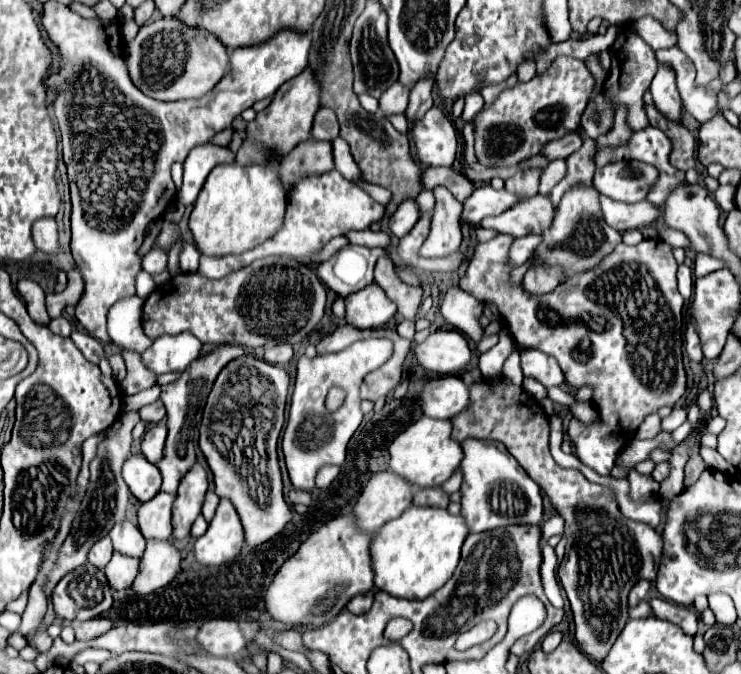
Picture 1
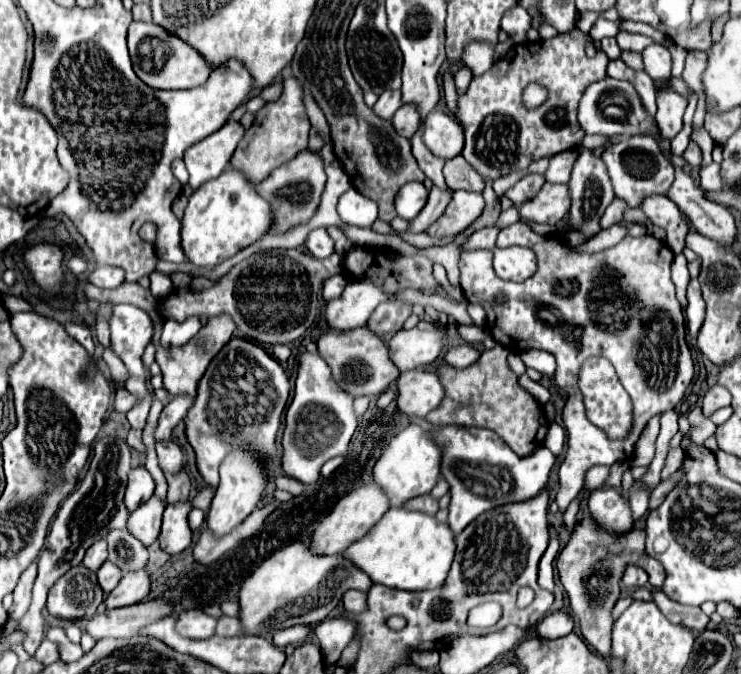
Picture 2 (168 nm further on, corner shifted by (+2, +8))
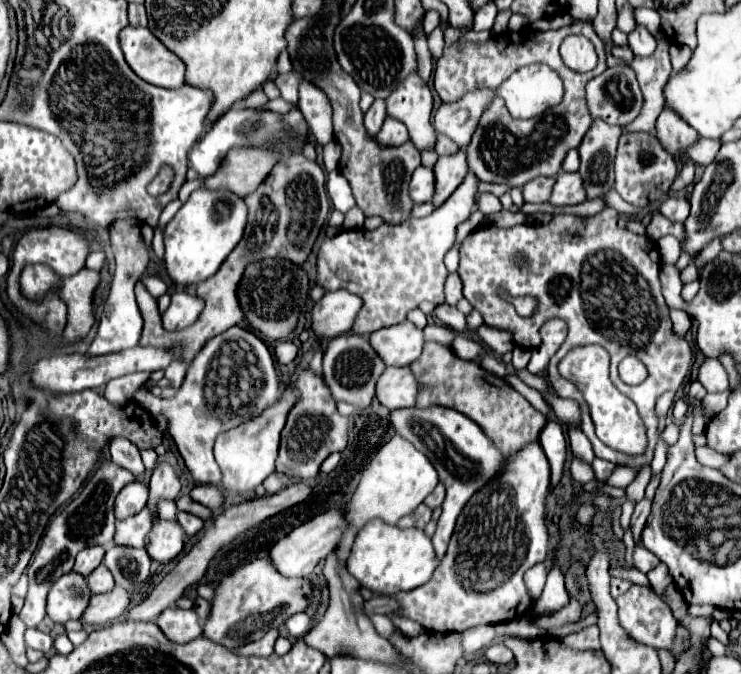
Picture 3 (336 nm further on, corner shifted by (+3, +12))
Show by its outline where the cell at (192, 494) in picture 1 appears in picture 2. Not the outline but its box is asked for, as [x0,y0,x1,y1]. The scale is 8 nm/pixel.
[159,502,191,556]

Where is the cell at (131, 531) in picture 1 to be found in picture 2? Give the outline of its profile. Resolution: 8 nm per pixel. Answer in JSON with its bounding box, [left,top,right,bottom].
[107,530,149,572]

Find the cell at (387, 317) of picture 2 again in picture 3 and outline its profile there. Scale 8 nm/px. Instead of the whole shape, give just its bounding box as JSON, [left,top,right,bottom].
[316,172,478,336]

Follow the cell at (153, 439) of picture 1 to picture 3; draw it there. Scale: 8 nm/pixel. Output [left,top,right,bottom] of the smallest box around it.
[148,460,180,510]

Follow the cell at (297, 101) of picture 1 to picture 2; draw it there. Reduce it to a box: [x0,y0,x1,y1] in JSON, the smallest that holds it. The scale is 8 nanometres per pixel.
[229,76,311,184]

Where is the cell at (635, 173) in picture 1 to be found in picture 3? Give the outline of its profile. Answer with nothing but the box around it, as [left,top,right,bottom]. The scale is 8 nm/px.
[616,132,678,206]

